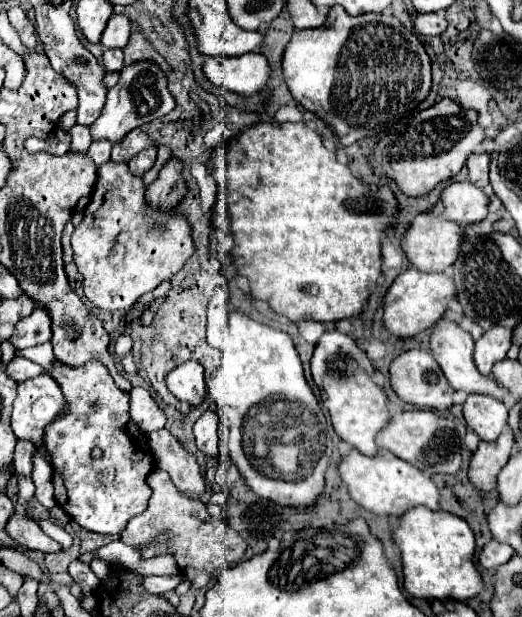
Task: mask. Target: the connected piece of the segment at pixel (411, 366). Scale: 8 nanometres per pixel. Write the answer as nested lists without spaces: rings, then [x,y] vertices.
[[[408,350],[406,354],[400,354],[392,366],[390,366],[390,382],[394,392],[400,400],[414,404],[418,408],[434,408],[434,410],[450,410],[452,408],[452,396],[454,390],[448,386],[438,362],[430,352],[424,350]]]

